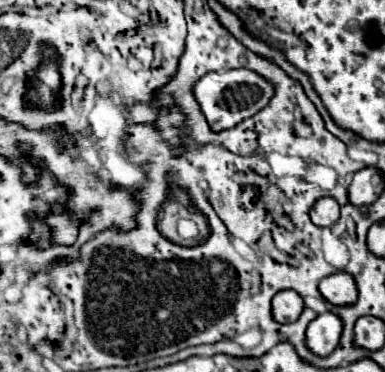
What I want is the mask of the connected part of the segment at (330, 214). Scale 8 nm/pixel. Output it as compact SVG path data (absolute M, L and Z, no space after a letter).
M320 198L310 210L312 224L316 224L320 228L334 226L338 222L338 216L340 216L340 208L334 198Z

